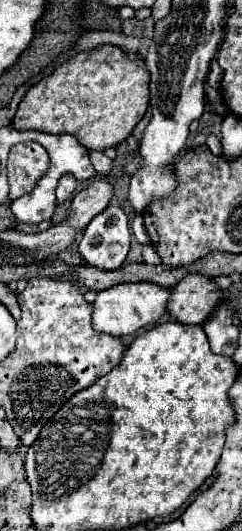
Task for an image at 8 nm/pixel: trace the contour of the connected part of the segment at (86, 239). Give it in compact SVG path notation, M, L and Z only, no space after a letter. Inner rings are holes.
M107 206L97 214L83 230L79 252L95 268L121 268L129 252L129 222L125 212L117 206Z

